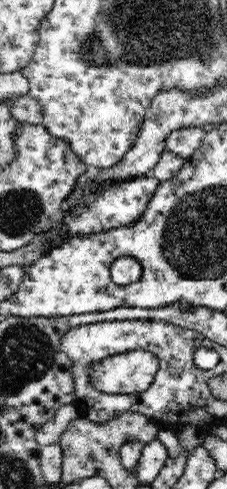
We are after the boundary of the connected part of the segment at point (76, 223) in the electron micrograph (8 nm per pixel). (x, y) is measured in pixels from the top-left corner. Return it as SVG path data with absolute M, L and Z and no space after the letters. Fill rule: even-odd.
M89 168L85 175L89 175L87 185L78 182L73 189L73 193L65 199L63 210L63 222L68 225L68 229L75 236L91 236L101 232L109 232L120 228L131 228L142 219L142 214L151 196L157 191L160 181L152 175L144 177L133 177L133 180L113 181L107 183L105 187L96 187L98 183L94 181L96 170Z

